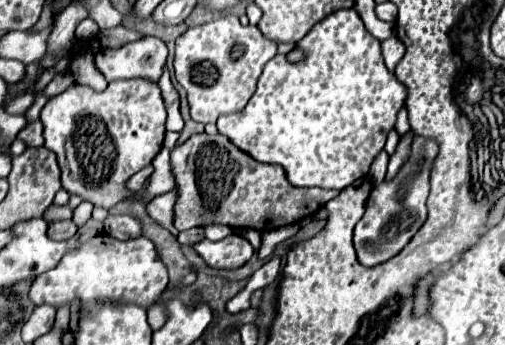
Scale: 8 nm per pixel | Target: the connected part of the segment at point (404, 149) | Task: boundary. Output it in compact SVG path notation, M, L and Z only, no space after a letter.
M403 135L399 139L399 145L397 145L397 151L391 155L391 161L389 161L389 169L387 169L387 181L391 181L399 169L403 167L403 163L409 159L411 155L411 141L413 141L413 135Z

